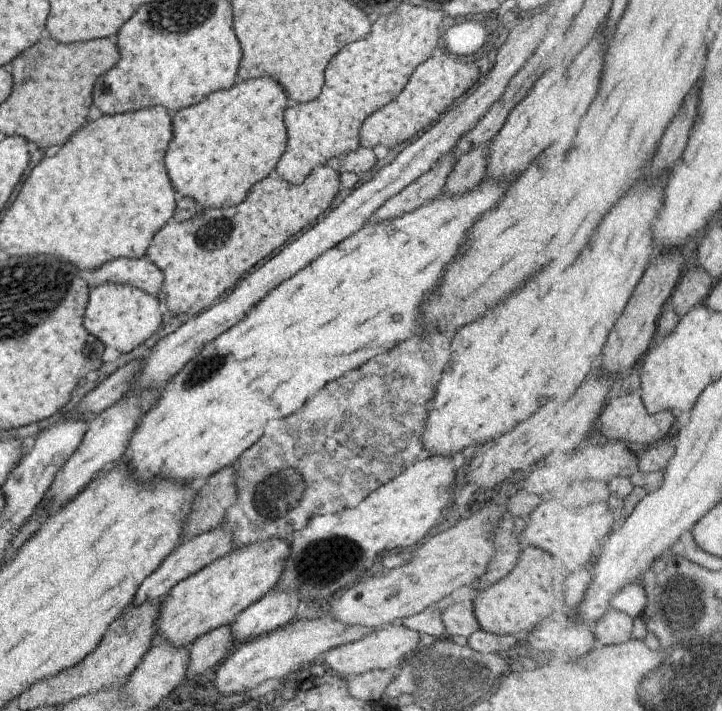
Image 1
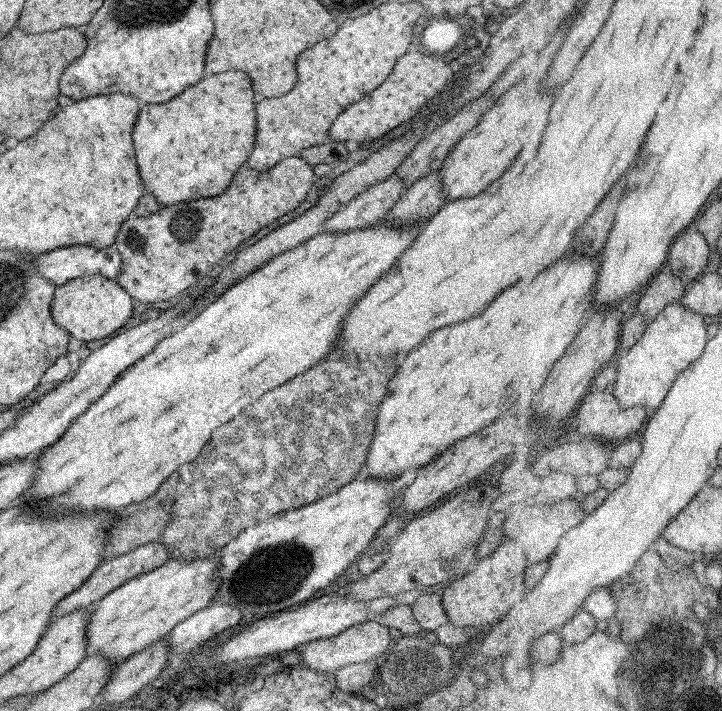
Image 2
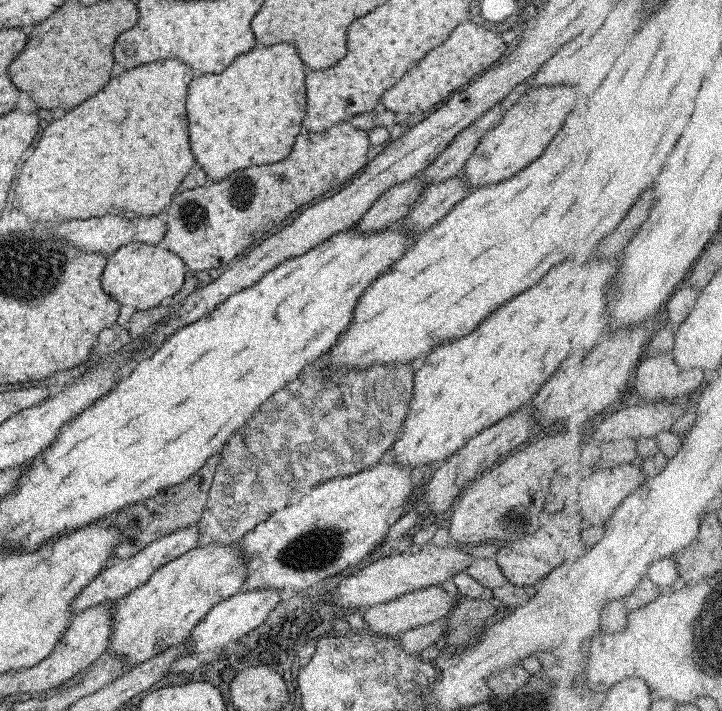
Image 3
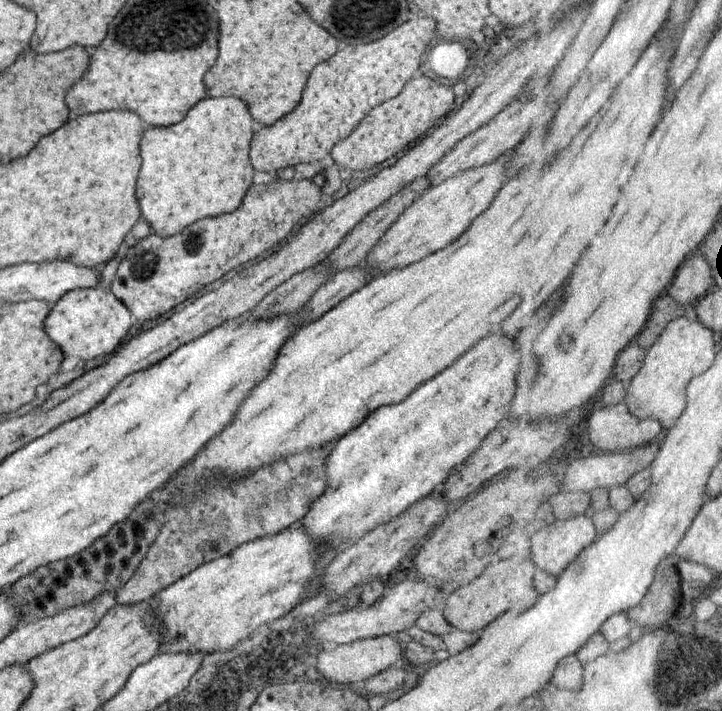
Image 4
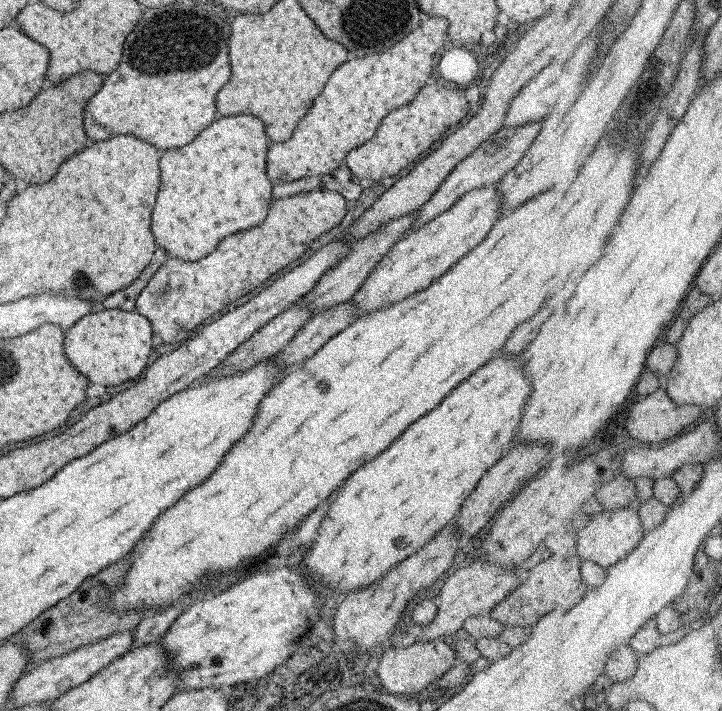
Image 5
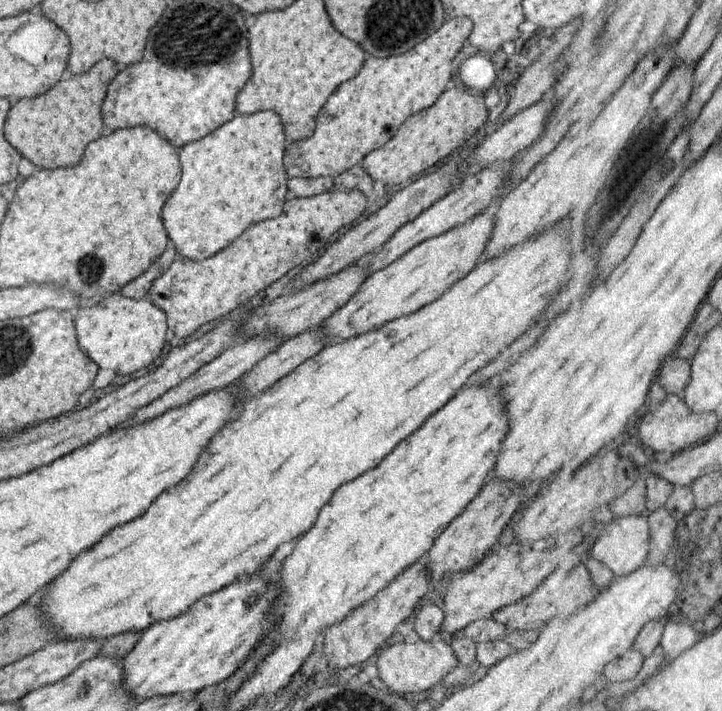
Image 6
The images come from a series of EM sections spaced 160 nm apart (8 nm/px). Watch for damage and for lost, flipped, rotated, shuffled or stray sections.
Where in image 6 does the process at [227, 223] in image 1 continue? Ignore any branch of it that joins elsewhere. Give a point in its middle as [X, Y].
[191, 293]

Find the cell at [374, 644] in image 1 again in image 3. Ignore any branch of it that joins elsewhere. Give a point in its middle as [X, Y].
[416, 609]

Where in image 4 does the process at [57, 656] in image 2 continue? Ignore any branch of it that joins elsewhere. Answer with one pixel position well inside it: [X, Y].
[0, 698]

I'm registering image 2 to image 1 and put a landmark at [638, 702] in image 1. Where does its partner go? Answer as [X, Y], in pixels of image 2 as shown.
[594, 699]

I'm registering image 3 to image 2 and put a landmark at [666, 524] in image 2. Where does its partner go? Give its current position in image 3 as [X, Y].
[718, 486]

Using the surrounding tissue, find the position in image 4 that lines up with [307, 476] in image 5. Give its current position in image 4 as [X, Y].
[269, 469]

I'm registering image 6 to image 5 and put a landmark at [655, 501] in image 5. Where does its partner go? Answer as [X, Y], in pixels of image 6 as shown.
[661, 509]

